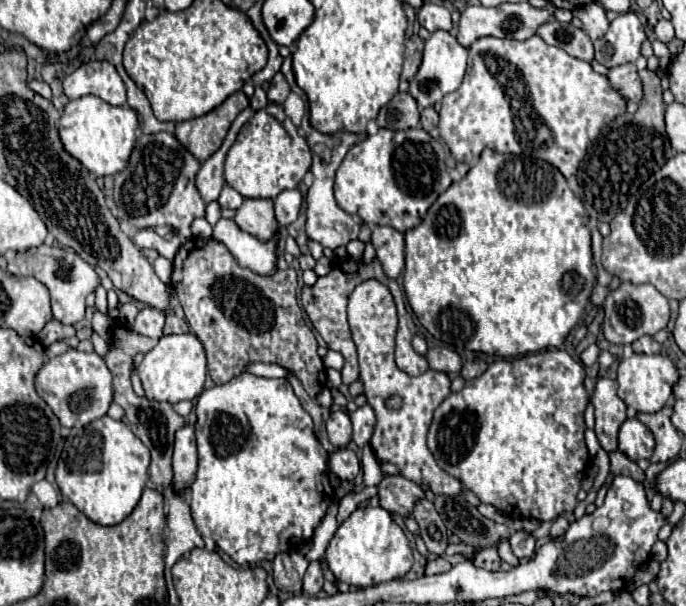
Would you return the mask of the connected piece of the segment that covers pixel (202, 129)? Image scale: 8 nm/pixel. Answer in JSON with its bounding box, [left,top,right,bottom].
[175,92,249,162]

